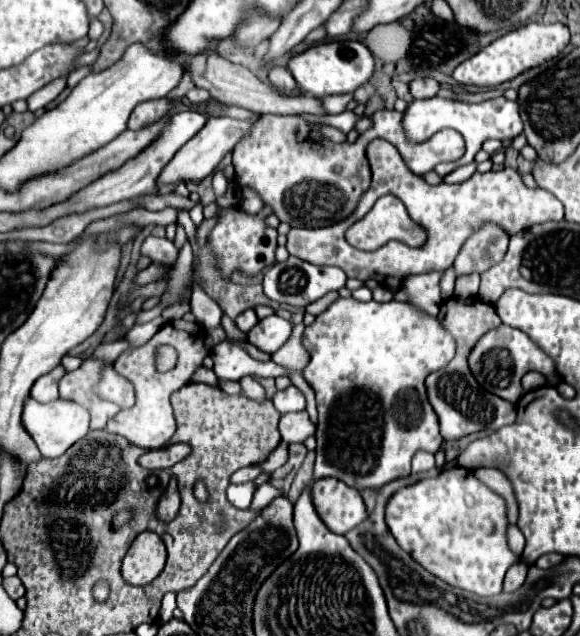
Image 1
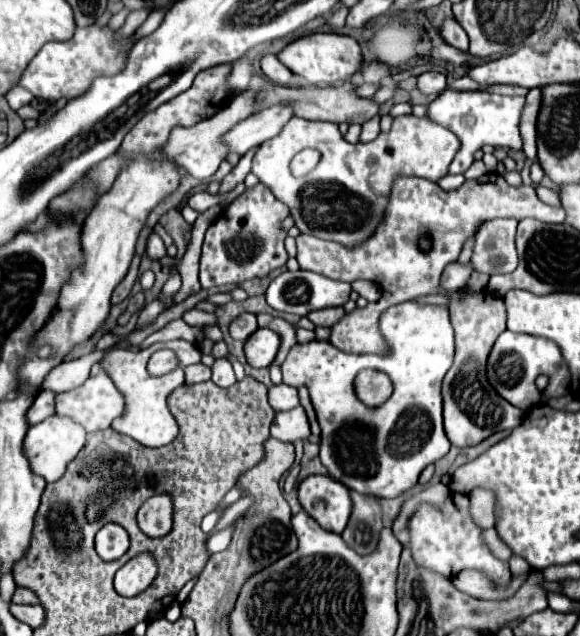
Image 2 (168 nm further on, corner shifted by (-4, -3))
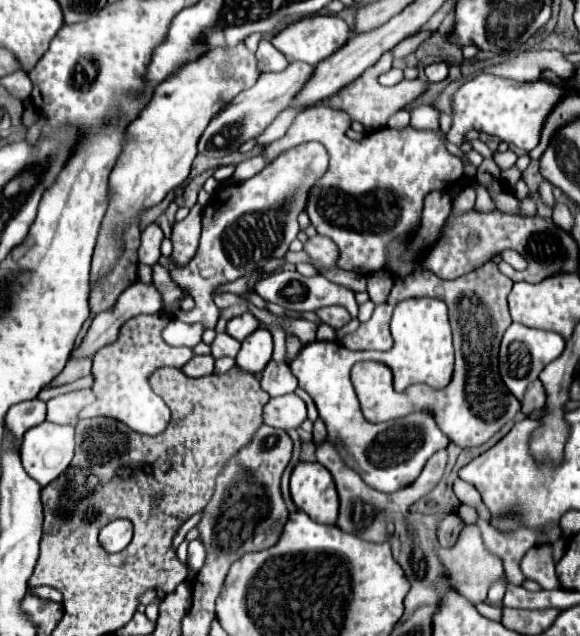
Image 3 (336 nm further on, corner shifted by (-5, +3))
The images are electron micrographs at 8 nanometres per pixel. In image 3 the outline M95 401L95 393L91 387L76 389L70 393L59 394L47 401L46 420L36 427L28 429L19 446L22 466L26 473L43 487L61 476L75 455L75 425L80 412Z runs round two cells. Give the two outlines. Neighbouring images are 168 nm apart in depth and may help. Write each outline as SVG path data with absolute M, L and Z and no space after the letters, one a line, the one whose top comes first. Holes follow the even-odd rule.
M91 387L59 394L47 401L46 420L54 424L75 426L80 419L80 412L94 401L95 393Z
M44 420L40 425L28 429L19 446L22 466L26 473L43 487L61 476L75 455L75 426L59 425Z

